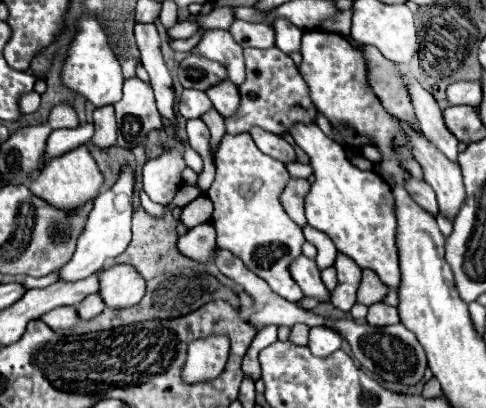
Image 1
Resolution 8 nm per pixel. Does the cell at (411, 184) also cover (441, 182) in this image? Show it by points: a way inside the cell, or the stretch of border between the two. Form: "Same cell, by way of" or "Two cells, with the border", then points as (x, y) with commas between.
Two cells, with the border (423, 179), (434, 189), (437, 198), (437, 203), (439, 206), (439, 211)

